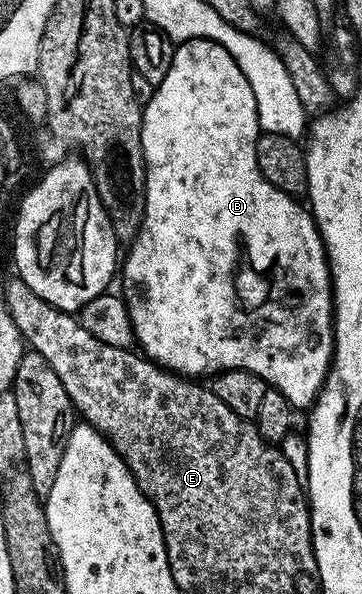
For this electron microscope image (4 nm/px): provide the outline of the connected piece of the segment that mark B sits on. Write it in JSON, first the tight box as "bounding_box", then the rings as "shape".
{"bounding_box":[119,38,333,408],"shape":[[[190,38],[188,42],[180,43],[173,51],[173,63],[167,72],[167,76],[163,76],[161,83],[154,89],[151,100],[144,103],[141,112],[143,160],[145,161],[145,215],[143,216],[140,232],[137,233],[137,237],[133,239],[128,247],[128,250],[130,249],[129,255],[126,258],[124,255],[123,265],[119,270],[119,282],[121,278],[121,286],[125,289],[123,291],[125,308],[129,312],[129,319],[133,325],[133,337],[136,345],[139,347],[140,353],[148,358],[149,361],[155,362],[159,366],[164,366],[166,370],[182,376],[201,376],[197,374],[212,376],[222,370],[255,372],[270,387],[281,392],[293,408],[299,408],[299,406],[309,408],[317,401],[317,396],[325,383],[325,377],[329,375],[329,368],[333,364],[333,277],[329,275],[329,258],[325,255],[325,241],[321,239],[317,221],[313,218],[312,213],[298,199],[292,198],[290,194],[284,194],[279,188],[271,185],[259,172],[259,164],[255,160],[255,144],[257,143],[258,133],[255,92],[251,92],[251,84],[247,84],[247,76],[243,76],[239,64],[235,64],[235,60],[229,55],[227,48],[223,48],[218,42],[212,42],[210,38]]]}

